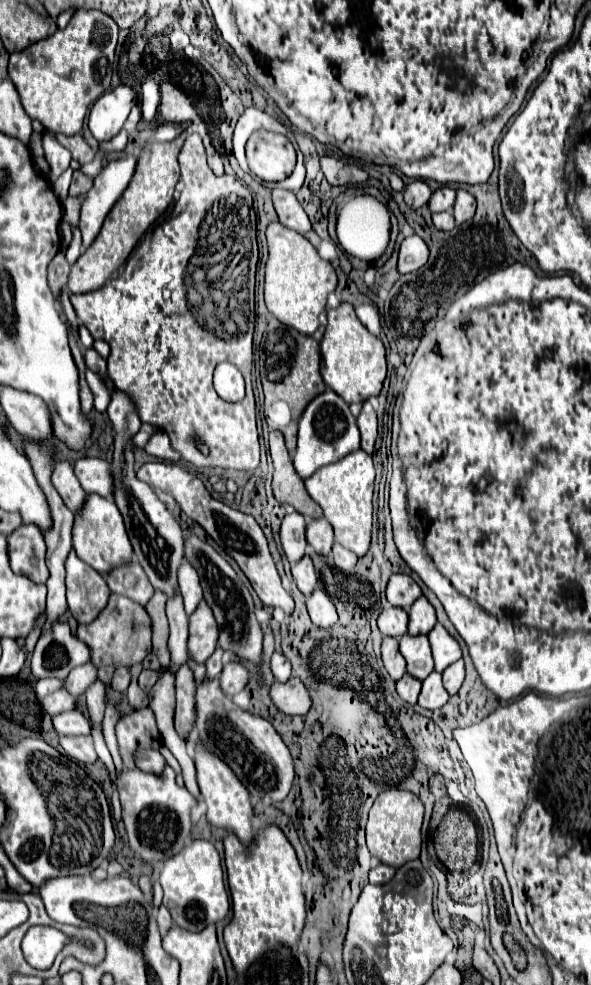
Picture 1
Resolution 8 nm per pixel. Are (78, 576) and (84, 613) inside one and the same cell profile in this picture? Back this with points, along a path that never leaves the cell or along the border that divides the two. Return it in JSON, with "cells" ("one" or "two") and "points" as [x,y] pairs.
{"cells":"one","points":[[83,595]]}

